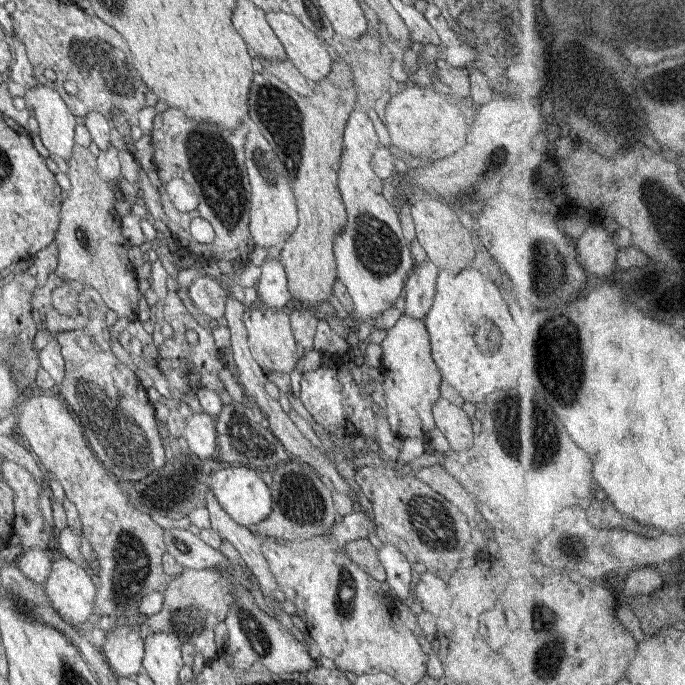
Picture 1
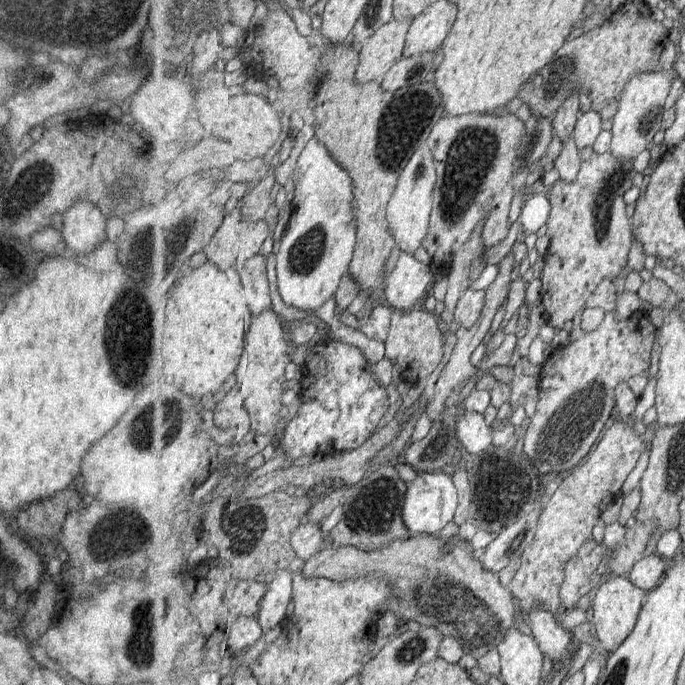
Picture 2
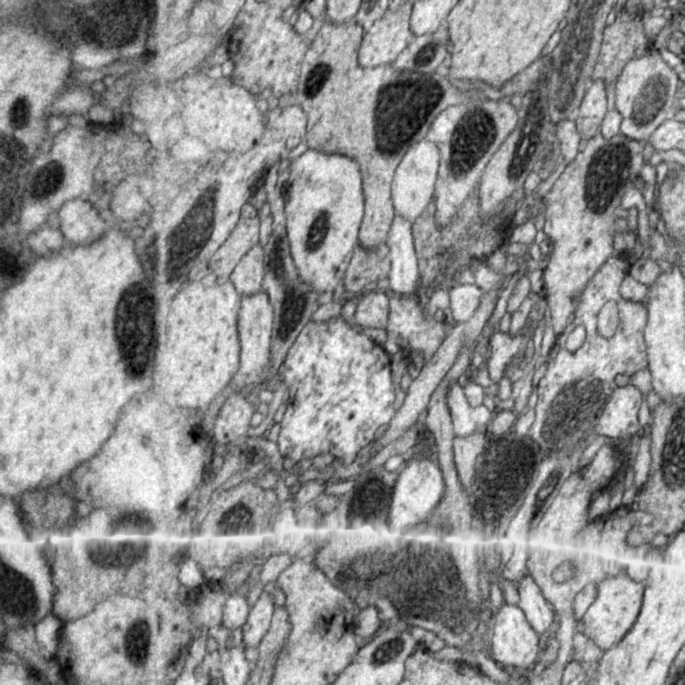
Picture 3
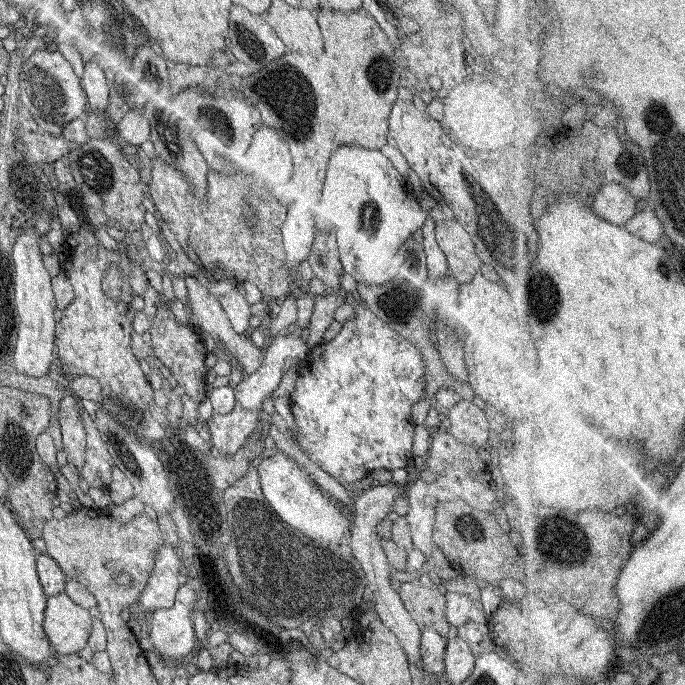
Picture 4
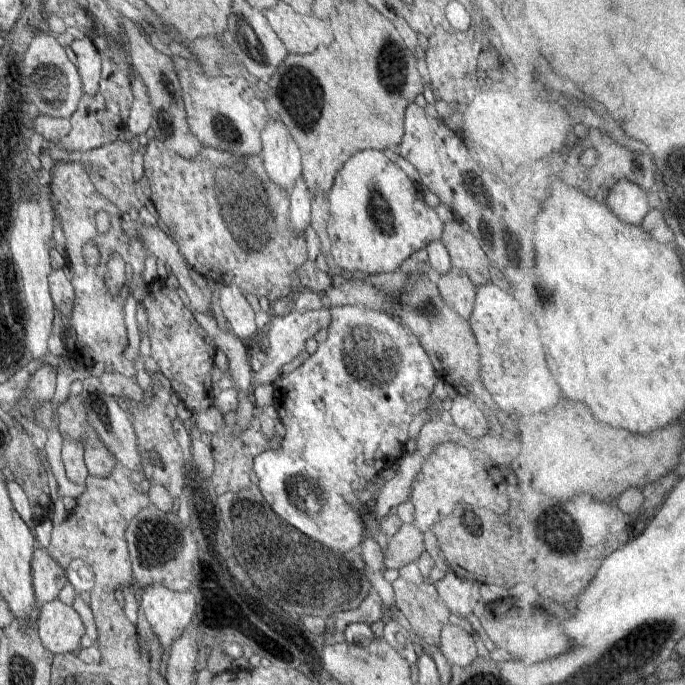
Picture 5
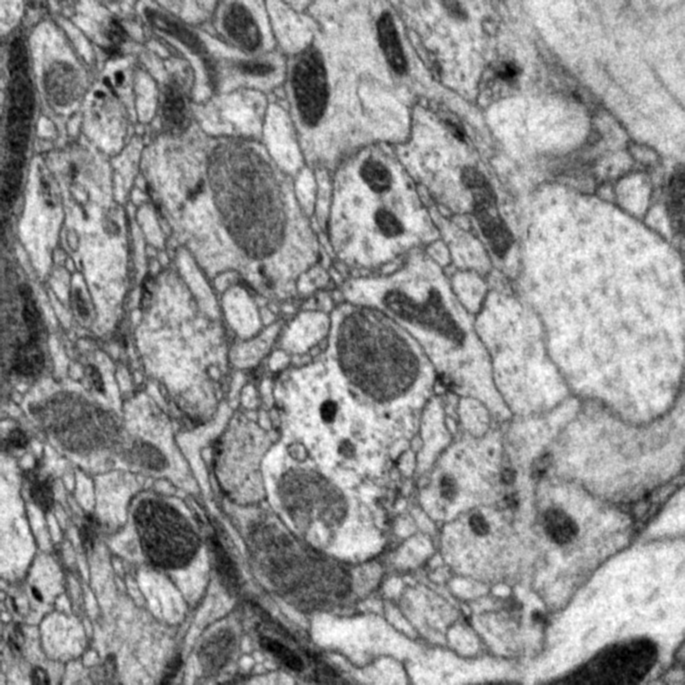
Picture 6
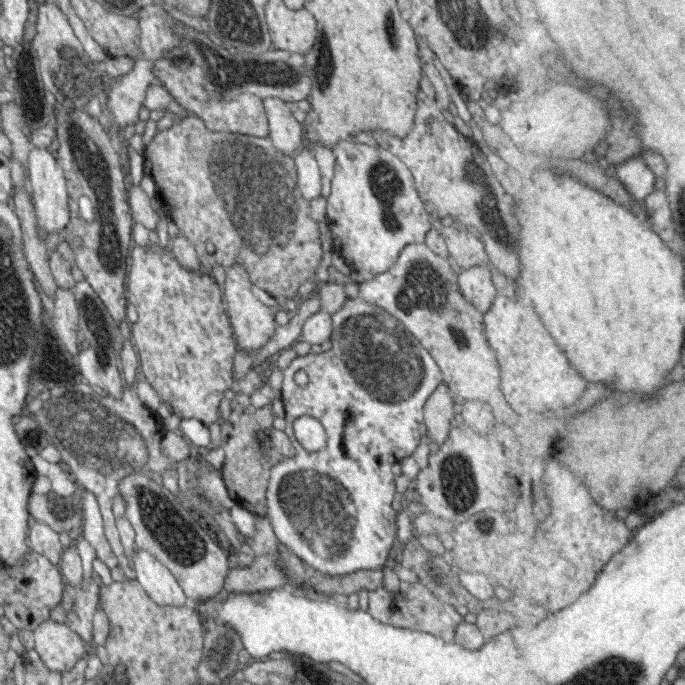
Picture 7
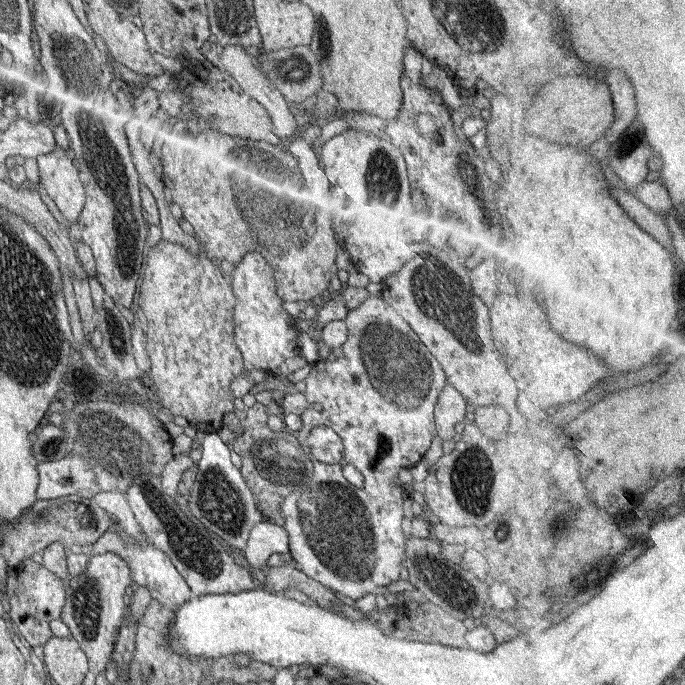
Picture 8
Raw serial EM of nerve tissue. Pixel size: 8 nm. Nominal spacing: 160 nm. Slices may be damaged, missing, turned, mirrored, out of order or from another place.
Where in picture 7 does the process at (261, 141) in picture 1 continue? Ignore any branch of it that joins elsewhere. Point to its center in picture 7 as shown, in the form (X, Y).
(286, 132)

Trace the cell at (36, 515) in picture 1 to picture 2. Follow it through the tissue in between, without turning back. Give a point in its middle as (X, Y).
(676, 451)

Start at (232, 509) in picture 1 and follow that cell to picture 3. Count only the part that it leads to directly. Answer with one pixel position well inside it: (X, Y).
(419, 488)

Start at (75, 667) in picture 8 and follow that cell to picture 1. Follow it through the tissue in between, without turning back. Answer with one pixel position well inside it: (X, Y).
(70, 589)

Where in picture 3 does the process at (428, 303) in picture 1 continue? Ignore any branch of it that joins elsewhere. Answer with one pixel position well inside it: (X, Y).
(247, 278)

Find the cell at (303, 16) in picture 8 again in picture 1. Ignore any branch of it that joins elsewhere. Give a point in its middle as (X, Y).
(310, 55)

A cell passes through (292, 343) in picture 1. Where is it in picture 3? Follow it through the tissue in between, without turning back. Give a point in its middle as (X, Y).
(405, 320)

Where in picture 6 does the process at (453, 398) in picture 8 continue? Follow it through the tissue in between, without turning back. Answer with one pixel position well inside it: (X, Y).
(436, 438)

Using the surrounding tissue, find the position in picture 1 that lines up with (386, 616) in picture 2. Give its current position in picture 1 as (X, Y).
(298, 607)

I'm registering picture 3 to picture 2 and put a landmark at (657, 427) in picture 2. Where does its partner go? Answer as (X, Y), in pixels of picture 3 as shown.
(661, 418)

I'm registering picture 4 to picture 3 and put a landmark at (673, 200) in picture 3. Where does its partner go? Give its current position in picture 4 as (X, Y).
(20, 204)

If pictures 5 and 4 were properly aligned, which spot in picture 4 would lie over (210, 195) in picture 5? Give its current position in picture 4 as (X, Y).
(215, 199)

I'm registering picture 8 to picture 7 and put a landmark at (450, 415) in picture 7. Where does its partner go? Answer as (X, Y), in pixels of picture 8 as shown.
(459, 422)

